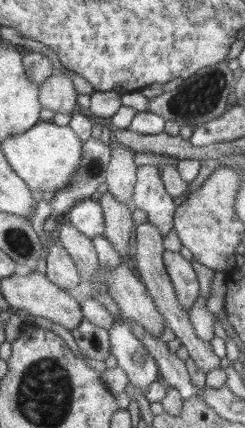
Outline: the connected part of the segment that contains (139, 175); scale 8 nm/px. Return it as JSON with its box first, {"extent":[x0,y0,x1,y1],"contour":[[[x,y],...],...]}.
{"extent":[130,164,175,237],"contour":[[[146,164],[137,168],[130,205],[145,211],[148,222],[155,226],[163,237],[171,234],[174,227],[175,201],[165,190],[159,166]]]}

